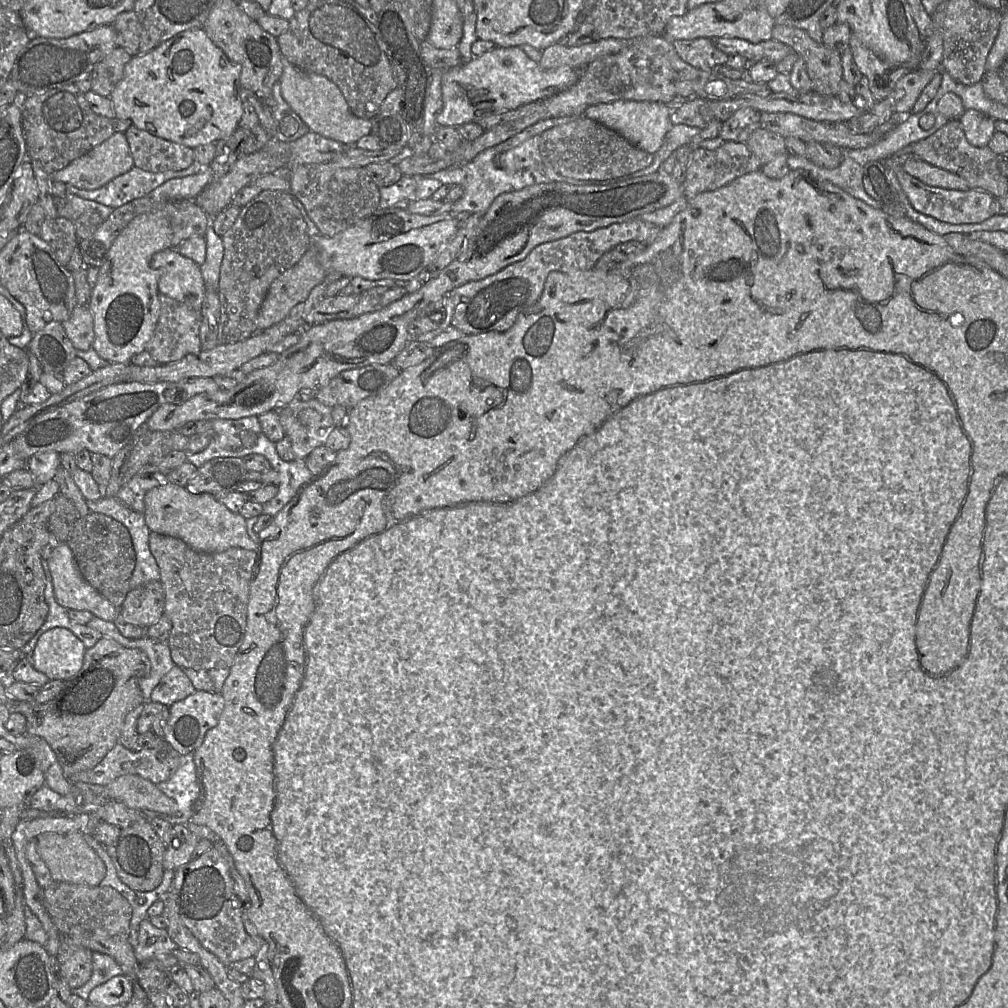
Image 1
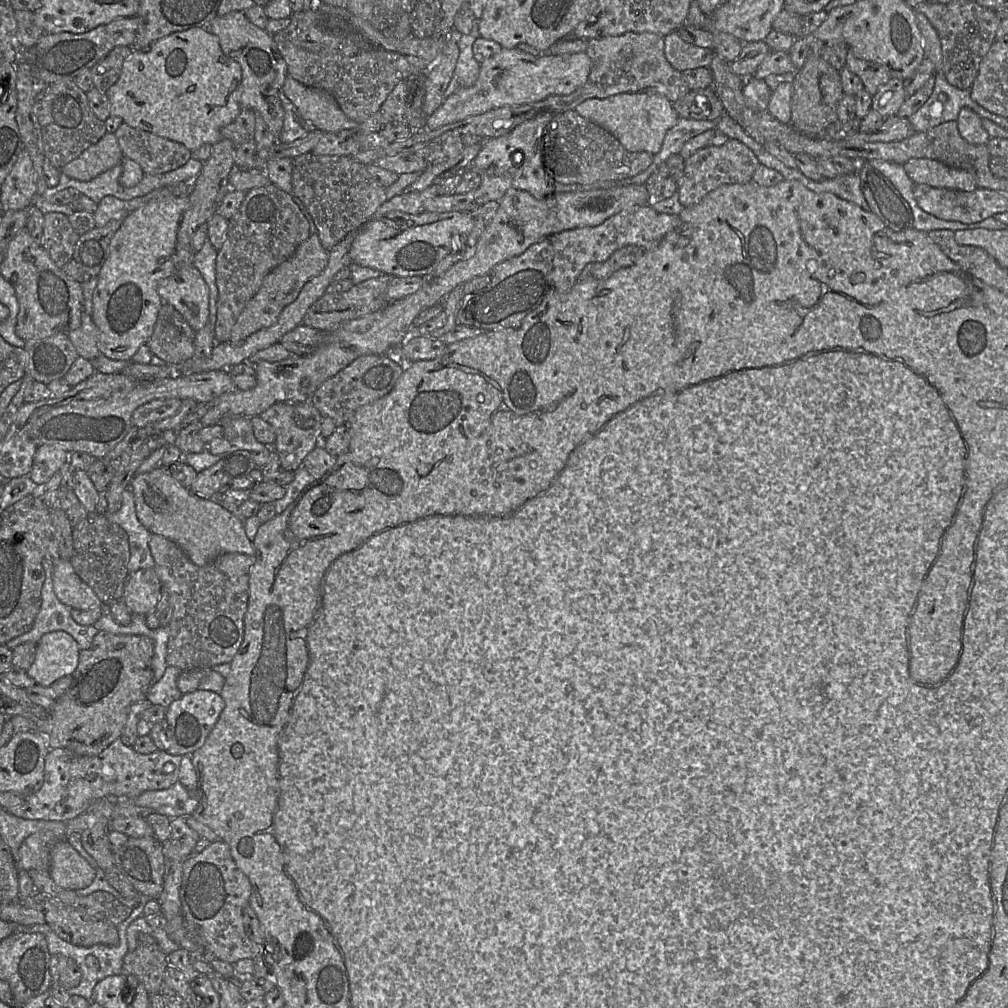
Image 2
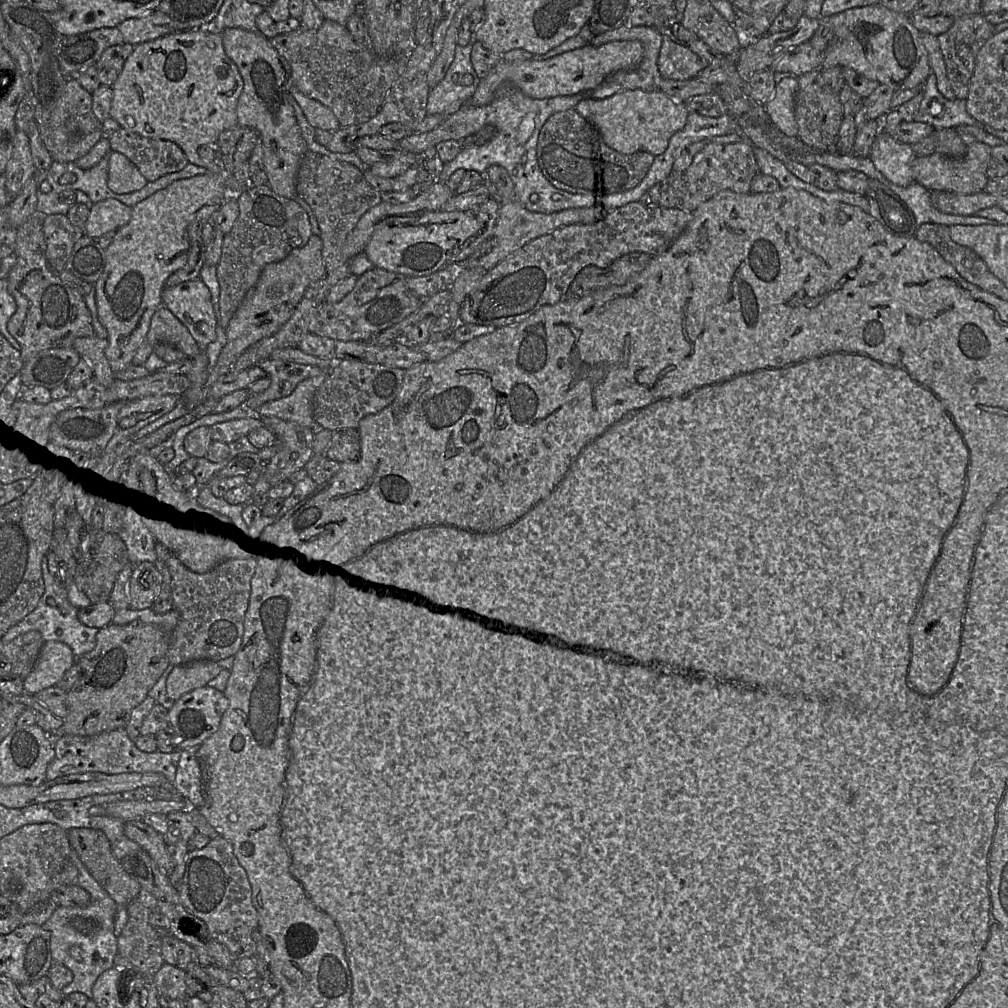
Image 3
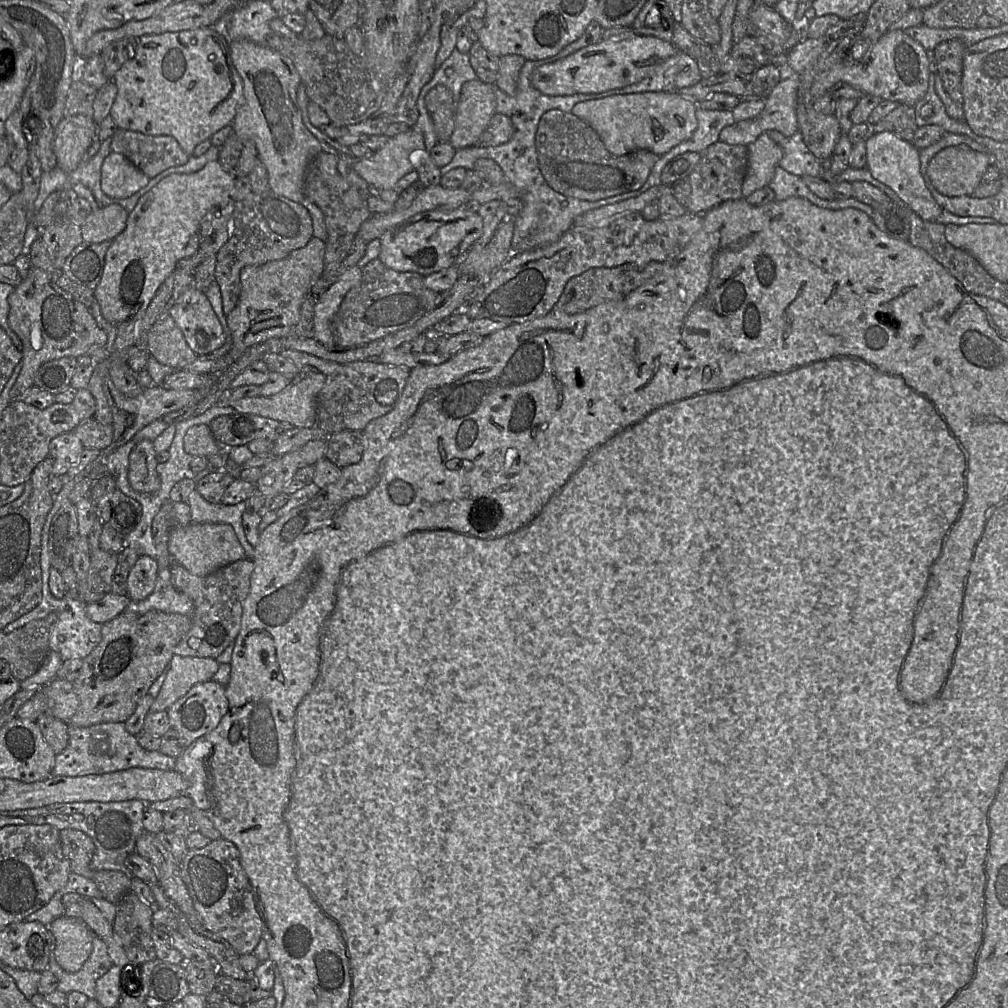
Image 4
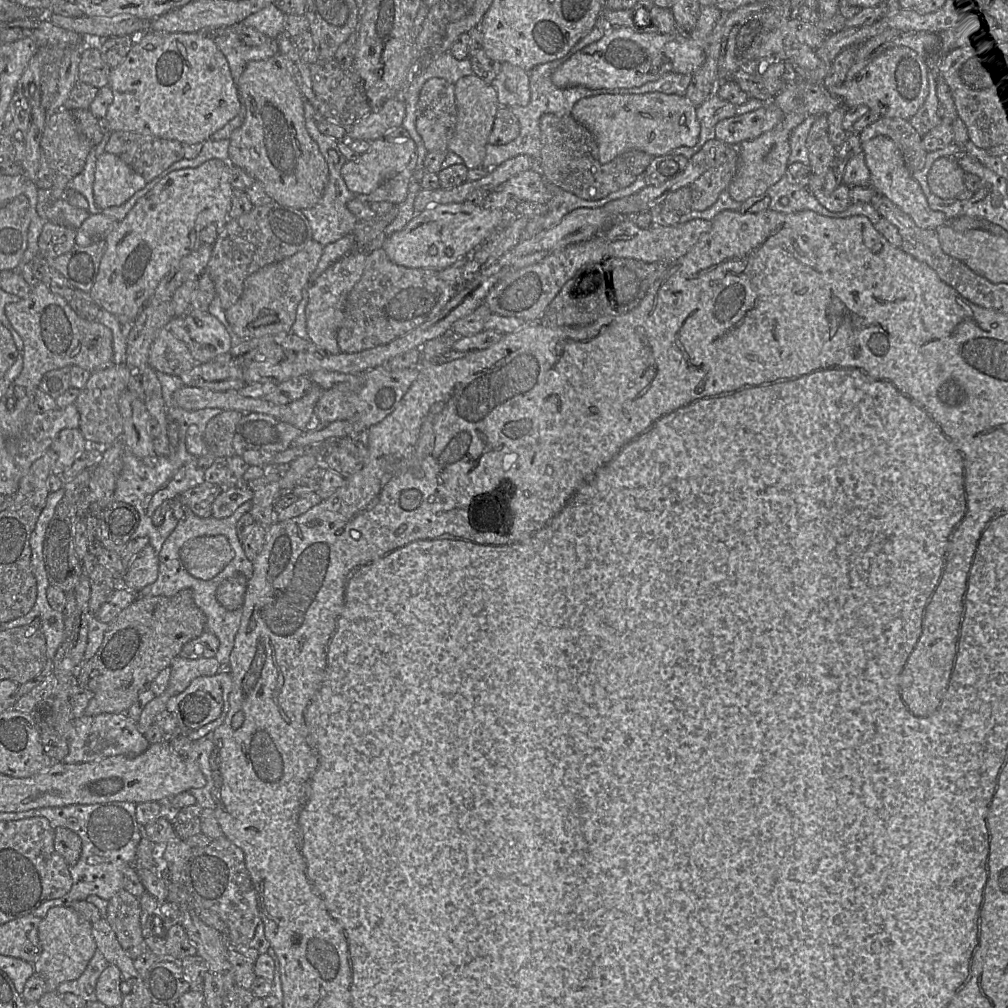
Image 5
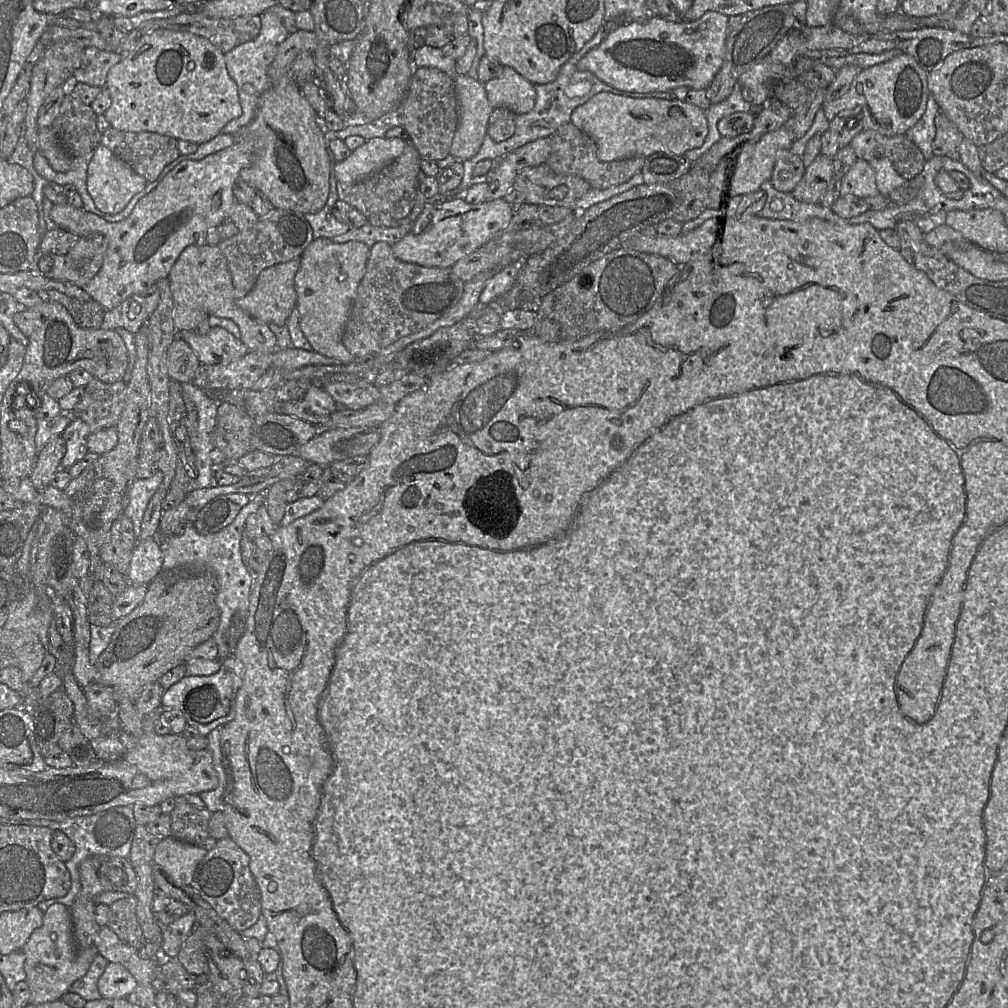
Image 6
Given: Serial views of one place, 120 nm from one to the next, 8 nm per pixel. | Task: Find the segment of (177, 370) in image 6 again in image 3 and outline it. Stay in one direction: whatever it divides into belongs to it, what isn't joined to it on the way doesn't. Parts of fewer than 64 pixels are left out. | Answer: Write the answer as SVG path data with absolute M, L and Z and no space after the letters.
M161 305L151 318L146 342L152 345L171 344L181 350L188 359L196 357L201 351L188 329L164 305Z

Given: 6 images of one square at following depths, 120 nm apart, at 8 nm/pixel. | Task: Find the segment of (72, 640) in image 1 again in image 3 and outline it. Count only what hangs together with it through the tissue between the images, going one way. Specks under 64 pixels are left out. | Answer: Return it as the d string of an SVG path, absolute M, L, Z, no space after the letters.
M45 641L33 670L23 680L24 691L35 695L56 686L76 660L71 648L65 643Z

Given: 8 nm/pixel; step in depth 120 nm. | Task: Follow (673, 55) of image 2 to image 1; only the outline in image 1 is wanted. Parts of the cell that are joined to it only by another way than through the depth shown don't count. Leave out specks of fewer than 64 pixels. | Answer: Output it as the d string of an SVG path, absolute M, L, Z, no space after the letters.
M710 38L674 40L672 44L679 57L695 68L710 71L726 64L728 55L719 50Z

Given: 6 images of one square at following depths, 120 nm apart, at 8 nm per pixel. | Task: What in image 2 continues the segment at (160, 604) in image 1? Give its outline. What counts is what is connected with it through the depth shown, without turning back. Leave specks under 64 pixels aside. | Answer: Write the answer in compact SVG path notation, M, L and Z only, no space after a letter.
M143 568L129 574L123 598L132 614L147 615L155 609L161 592L162 585L154 568Z

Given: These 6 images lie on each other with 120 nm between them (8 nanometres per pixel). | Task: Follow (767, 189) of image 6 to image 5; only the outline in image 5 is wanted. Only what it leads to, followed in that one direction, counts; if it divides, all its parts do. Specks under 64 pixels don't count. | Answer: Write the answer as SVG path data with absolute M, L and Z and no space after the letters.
M785 175L769 187L767 193L771 198L769 209L775 212L790 214L810 210L832 218L843 218L838 212L825 208L807 187L790 182Z

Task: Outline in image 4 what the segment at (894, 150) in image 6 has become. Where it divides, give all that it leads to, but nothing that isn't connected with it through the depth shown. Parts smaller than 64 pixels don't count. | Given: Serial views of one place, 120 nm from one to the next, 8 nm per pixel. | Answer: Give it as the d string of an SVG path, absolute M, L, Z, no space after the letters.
M900 104L880 121L871 125L870 132L892 132L899 138L912 143L917 128L915 107Z

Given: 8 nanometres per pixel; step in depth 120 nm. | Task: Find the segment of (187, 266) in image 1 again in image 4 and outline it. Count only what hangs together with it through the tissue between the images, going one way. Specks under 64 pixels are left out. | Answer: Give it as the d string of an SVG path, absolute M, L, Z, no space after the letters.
M193 285L180 294L168 313L196 355L210 354L225 343L225 333L206 294Z

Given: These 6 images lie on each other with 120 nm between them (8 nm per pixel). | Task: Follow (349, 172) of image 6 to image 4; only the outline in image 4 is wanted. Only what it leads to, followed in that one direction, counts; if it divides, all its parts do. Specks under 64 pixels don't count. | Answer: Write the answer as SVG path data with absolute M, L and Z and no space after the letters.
M411 128L389 138L383 147L368 157L358 159L353 167L370 186L391 190L403 176L415 169L414 161L425 151L423 134Z

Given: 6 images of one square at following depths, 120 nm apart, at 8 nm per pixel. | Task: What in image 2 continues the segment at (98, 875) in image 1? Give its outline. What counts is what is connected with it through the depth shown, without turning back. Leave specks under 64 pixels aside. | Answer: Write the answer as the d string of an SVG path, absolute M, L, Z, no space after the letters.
M59 840L53 846L49 873L60 888L70 890L89 886L96 875L95 869L67 840Z

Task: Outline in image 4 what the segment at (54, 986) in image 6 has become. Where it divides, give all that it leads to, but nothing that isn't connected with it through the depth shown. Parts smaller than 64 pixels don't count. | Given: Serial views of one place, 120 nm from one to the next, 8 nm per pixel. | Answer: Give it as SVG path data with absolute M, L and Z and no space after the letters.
M61 916L48 926L55 939L54 955L58 965L76 973L92 952L94 933L80 918Z

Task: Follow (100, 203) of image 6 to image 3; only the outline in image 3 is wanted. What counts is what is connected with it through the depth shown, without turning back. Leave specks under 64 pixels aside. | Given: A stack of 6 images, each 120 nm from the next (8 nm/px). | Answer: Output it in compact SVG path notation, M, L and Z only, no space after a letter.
M111 152L108 167L107 186L116 194L126 194L142 189L147 179L123 154Z

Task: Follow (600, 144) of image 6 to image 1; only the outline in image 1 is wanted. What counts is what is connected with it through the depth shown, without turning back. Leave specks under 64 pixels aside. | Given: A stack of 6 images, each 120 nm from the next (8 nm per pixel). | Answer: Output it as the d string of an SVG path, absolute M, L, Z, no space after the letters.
M615 100L588 106L583 115L621 134L634 146L654 154L662 145L673 124L670 120L672 106L651 101Z

